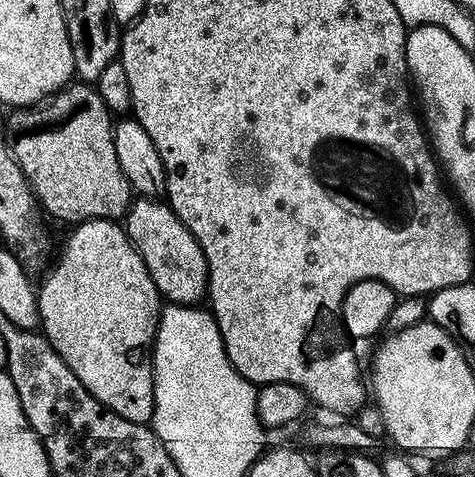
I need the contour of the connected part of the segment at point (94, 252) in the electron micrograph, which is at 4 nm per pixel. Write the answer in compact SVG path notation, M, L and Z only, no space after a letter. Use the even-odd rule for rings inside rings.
M89 218L73 230L60 263L38 286L42 333L107 410L131 422L147 423L152 416L150 347L162 295L123 225L110 218Z

